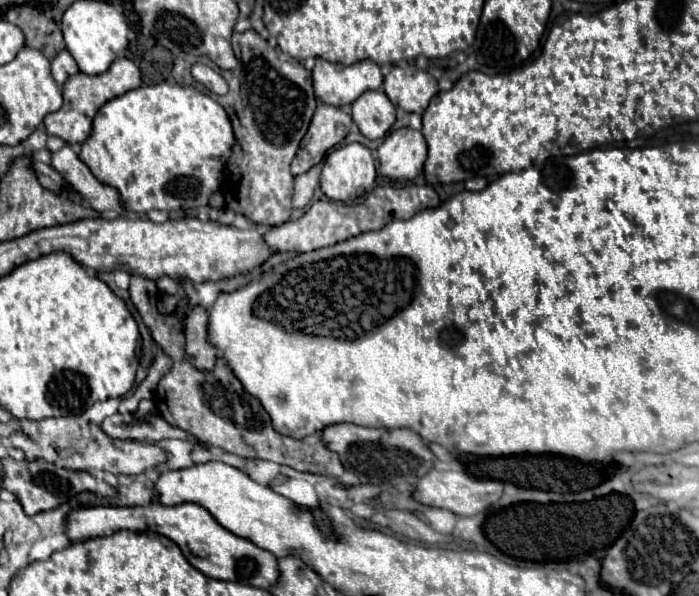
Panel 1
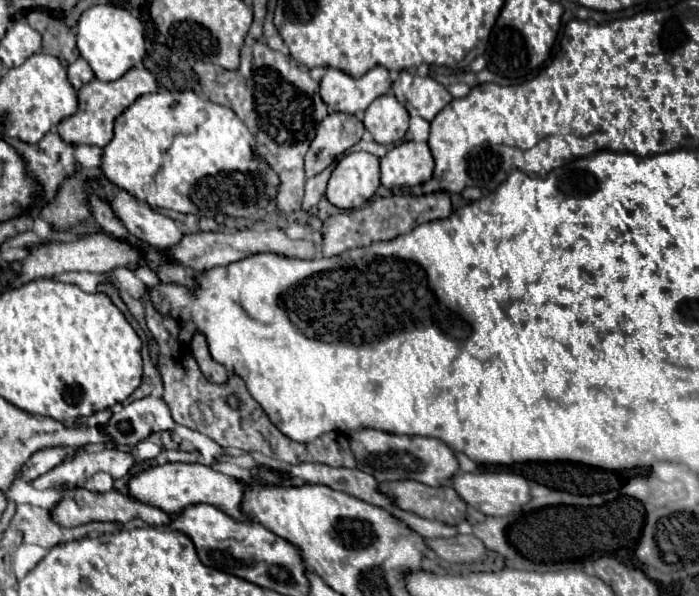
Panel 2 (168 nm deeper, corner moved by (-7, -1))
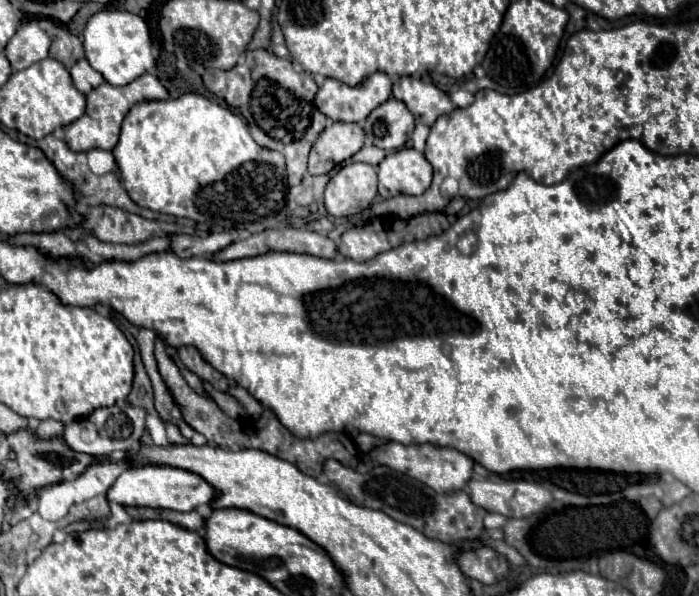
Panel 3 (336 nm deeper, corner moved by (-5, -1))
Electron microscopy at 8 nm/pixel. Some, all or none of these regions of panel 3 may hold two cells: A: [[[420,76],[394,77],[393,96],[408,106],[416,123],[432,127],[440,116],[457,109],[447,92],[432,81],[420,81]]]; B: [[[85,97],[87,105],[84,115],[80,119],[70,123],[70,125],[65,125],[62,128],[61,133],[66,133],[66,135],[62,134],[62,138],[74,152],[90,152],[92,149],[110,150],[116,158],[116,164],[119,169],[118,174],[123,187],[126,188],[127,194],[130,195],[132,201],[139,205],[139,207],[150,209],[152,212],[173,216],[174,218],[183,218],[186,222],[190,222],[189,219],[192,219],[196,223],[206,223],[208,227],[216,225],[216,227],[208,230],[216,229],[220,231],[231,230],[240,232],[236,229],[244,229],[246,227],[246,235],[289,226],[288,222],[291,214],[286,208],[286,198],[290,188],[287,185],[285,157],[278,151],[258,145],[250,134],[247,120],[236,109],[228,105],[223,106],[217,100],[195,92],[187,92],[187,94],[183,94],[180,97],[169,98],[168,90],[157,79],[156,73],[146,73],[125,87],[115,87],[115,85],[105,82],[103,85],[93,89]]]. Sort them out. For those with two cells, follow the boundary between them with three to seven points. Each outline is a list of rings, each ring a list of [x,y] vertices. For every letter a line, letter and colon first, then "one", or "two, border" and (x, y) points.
A: one
B: two, border (169, 98), (141, 100), (138, 102), (123, 117), (119, 137), (112, 151)

